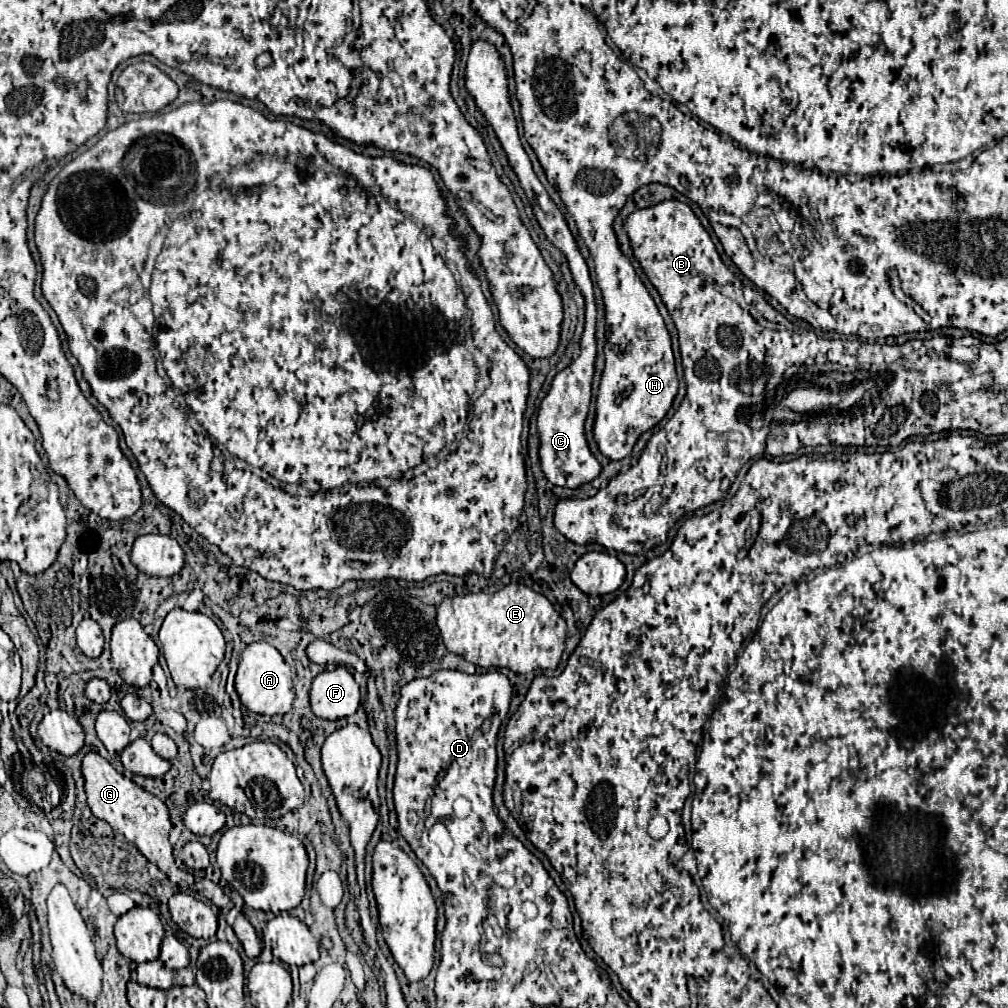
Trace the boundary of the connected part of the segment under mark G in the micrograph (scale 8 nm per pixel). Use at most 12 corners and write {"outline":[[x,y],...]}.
{"outline":[[83,757],[89,809],[155,863],[175,885],[167,805],[115,771]]}

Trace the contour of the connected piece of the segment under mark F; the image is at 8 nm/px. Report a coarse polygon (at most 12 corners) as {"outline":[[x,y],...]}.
{"outline":[[345,667],[311,683],[311,709],[343,719],[359,707],[359,685]]}

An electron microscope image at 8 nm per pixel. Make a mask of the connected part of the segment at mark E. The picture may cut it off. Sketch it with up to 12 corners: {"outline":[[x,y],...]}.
{"outline":[[509,583],[445,597],[445,647],[479,667],[555,669],[565,619]]}

